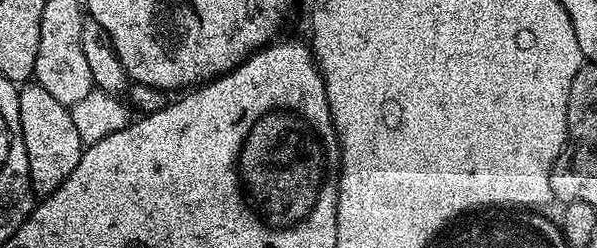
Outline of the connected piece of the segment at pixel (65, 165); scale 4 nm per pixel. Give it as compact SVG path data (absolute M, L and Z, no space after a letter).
M25 83L20 86L19 95L19 127L23 127L23 147L27 147L27 167L31 167L31 187L34 194L48 195L54 193L64 181L75 171L75 163L79 163L83 142L79 131L75 128L70 106L59 103L43 87L36 83Z

